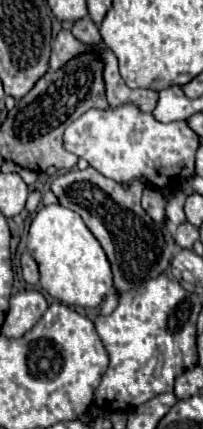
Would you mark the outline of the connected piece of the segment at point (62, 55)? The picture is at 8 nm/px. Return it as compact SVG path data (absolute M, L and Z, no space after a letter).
M60 30L56 40L52 42L52 56L50 56L50 70L62 68L68 60L72 60L76 54L84 52L88 46L78 42L70 30Z

